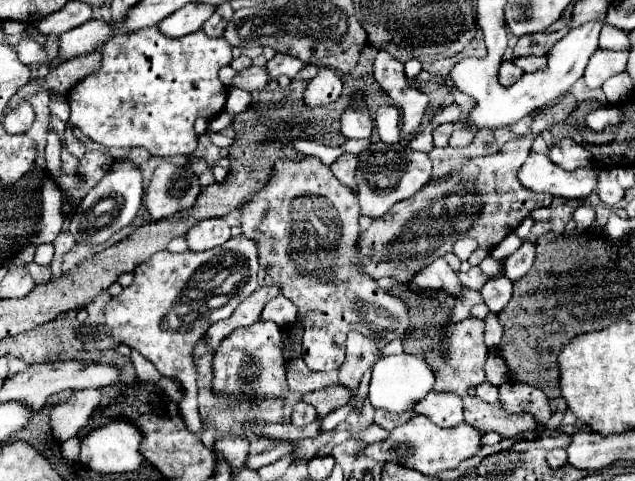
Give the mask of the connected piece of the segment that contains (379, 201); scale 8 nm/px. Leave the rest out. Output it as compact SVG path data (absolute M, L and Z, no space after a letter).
M407 151L407 161L399 165L391 165L393 171L389 171L387 177L383 177L383 171L371 171L371 167L357 167L357 197L359 197L359 207L361 215L367 217L381 217L389 207L395 203L413 197L431 177L431 161L427 153L417 153L417 151Z

